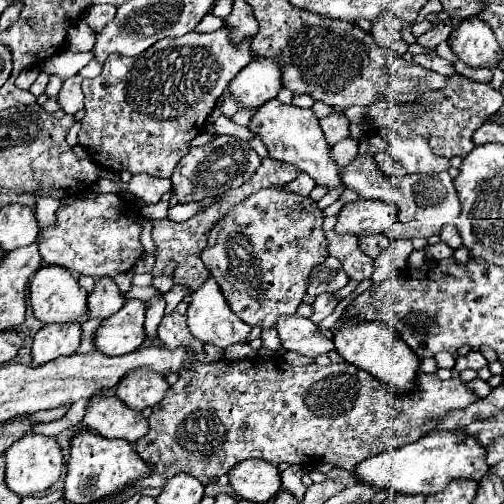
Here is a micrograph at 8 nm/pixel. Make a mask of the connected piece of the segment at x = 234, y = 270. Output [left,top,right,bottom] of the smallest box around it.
[201,187,327,327]

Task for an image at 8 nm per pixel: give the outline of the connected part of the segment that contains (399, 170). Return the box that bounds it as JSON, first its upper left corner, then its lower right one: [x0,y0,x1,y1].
[375,151,407,177]

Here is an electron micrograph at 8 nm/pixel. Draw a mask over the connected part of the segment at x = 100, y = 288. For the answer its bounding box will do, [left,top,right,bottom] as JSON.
[87,279,125,319]

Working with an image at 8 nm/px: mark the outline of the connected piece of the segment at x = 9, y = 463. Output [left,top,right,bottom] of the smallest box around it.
[3,435,63,497]

